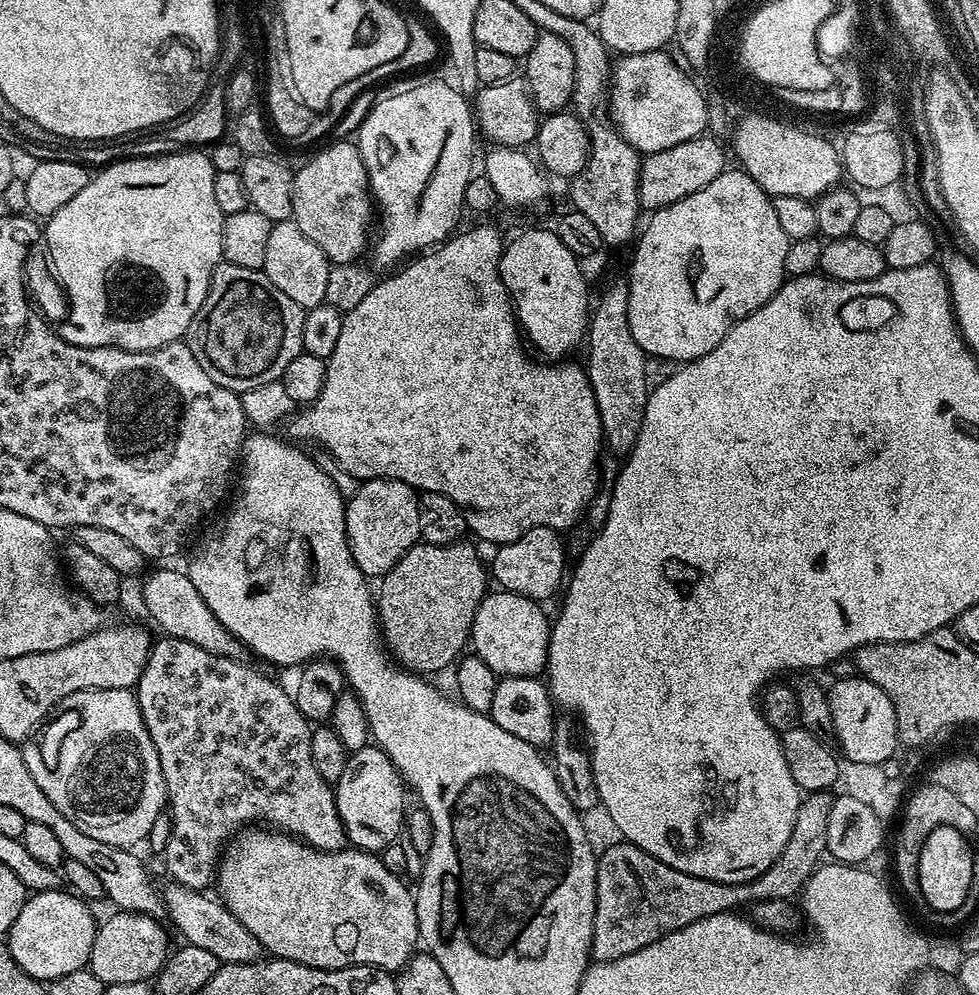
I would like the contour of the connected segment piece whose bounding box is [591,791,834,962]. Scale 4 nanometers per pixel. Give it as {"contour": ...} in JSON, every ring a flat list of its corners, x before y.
{"contour":[[831,791,807,793,798,806,798,818,794,818,794,830,790,830,786,850,782,850,770,870,745,884,714,882,682,874,682,870,666,866,660,859,625,840,610,845,597,855,591,957,598,962,614,961,644,949,674,930,682,930,682,926,690,926,690,922,723,912,744,910,767,900,791,901,827,853,826,826,832,821,830,806,833,799]]}

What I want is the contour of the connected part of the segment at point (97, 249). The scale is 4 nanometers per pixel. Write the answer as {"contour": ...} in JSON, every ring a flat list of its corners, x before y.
{"contour":[[172,150,169,156,140,156,137,160,128,159,121,158,101,167,97,171,100,173,97,176,95,173,88,184,82,186,81,192,74,194,74,198,70,198,70,202,62,206,62,210,47,217,42,228,42,235,47,240,52,240,52,256,56,256,56,268,60,268,60,276,64,276,68,289,72,292,72,324,76,324,76,328,64,328,60,337,74,346,149,352,167,344,177,343,194,322,194,314,198,314,202,302,206,302,206,294,210,290,210,278,224,255,222,226,225,215,222,210,218,210,218,201,214,198,214,178,217,170,211,164,209,153,204,150]]}

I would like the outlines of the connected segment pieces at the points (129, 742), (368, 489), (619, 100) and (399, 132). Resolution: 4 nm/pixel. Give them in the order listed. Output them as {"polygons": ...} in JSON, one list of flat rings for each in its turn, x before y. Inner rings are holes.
{"polygons":[[[87,688,70,694,35,739,23,745,22,751,34,782,42,786,42,794,58,806,67,820,73,820,82,834,90,834,98,842,131,849,139,840,147,841,154,818,165,811,166,793,158,750,154,750,131,688],[70,712,78,716,76,728,60,738,54,762,40,764,40,758,46,758,46,730]],[[366,480,346,500,348,549,365,577,382,578,420,540,420,496,401,480]],[[664,50,629,53,613,65,608,114,620,136,642,156,668,150,678,142,690,142,709,131,701,85,696,85,692,76,666,53]],[[428,80,425,84,404,88,385,100,384,97,377,99,372,105,360,127,358,147,366,166,373,201,378,205,380,237,377,240,375,237,370,248,370,256,372,252,372,260,378,267,388,268,384,270,395,269,409,258,443,244,457,231,456,223,464,208,466,186,474,175,472,155,476,152,476,140,478,125,474,119,473,105,469,97,452,84,450,86,440,80]]]}

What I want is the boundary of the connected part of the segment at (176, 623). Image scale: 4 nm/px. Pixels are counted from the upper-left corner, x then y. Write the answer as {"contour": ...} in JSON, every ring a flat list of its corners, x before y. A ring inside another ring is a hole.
{"contour":[[160,566,157,572,143,577,144,608,152,615,152,620,161,628,164,636,173,636,182,642,194,642,194,646,202,646,202,650,210,650,210,654,225,656,231,660,239,660,246,649,239,640,234,639,228,630,214,618,210,606,194,590,194,582,190,582,187,571]]}

